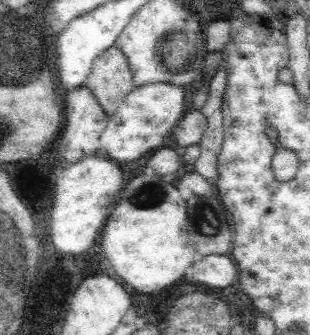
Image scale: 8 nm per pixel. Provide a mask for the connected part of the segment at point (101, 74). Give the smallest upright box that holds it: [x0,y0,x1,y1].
[86,46,136,116]

